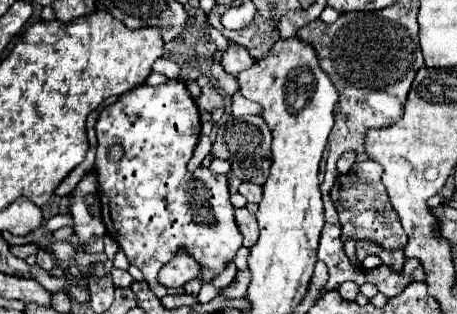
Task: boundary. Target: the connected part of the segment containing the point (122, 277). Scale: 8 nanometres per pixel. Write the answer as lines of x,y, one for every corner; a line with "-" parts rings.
112,267
111,274
113,283
118,287
130,288
134,282
134,279
128,271
121,271
116,267

